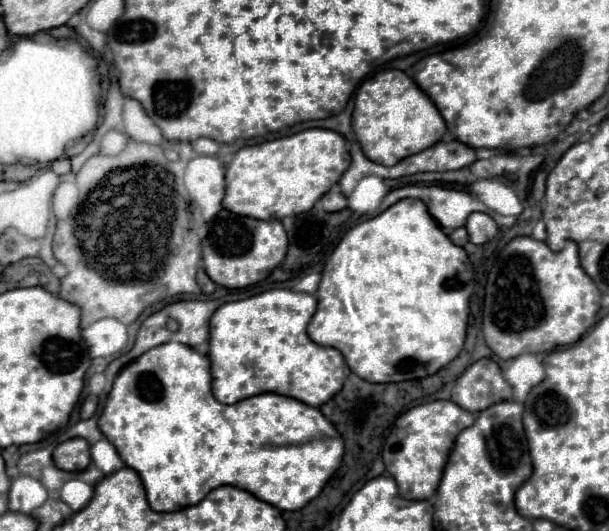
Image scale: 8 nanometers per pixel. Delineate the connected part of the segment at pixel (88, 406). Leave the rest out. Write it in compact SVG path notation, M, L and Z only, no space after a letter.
M88 395L88 397L84 399L82 407L80 407L80 417L82 417L82 419L92 417L94 411L96 411L96 407L98 407L98 397L96 397L96 395Z

